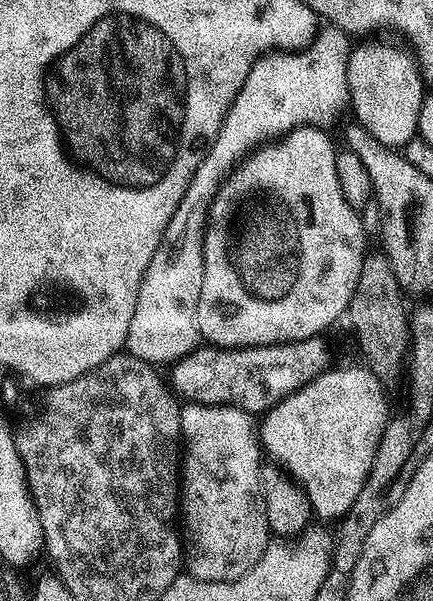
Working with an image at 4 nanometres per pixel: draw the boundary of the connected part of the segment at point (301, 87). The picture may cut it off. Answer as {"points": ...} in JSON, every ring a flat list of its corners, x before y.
{"points":[[325,26,313,37,313,43,308,48,290,51,293,60,289,60,289,68,273,68,273,60,268,60,266,56,261,56,255,62,255,66,251,66,251,74,247,74,247,82,243,82,239,94,235,94,235,102,231,102,223,118,223,126,219,126,219,134,215,134,212,146,199,162,175,214,171,214,171,222,167,222,161,244,147,266,143,282,139,286,135,314,131,314,131,330,125,339,128,355,154,366,162,366,161,364,169,366,198,347,197,307,199,306,199,290,203,290,205,225,209,222,209,207,213,204,215,194,221,189,221,183,233,173,234,168,246,156,276,141,286,132,306,126,322,130,332,129,332,124,344,112,347,112,351,104,349,99,350,51,349,33,341,28]]}

